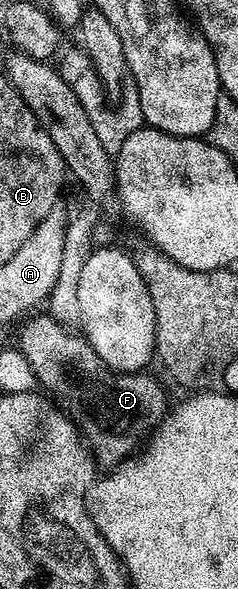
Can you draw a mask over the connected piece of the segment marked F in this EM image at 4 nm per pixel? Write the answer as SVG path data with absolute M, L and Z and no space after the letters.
M50 314L39 315L26 321L28 324L19 332L17 348L28 359L42 391L74 420L94 463L122 464L136 455L141 442L150 437L167 415L166 390L143 372L112 372L101 362L86 336L58 324Z

